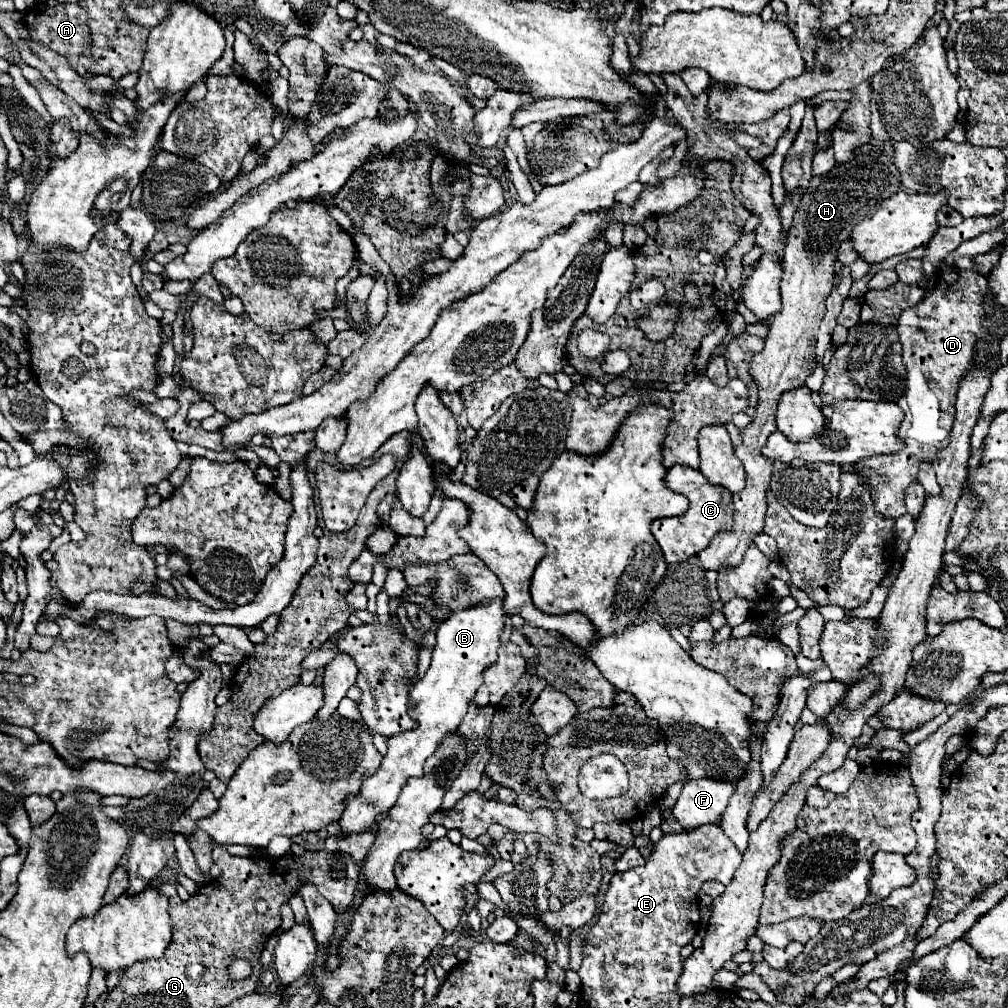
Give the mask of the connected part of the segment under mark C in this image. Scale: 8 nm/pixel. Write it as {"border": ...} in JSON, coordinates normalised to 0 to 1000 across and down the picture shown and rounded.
{"border":[[[669,461],[663,465],[661,471],[661,481],[683,493],[685,505],[675,511],[675,513],[665,513],[665,515],[651,515],[647,519],[647,529],[657,543],[661,559],[675,559],[681,557],[688,551],[692,551],[696,545],[702,543],[706,533],[714,527],[722,527],[726,521],[726,489],[720,487],[720,483],[710,483],[700,477],[700,473],[692,465],[685,465],[681,461]]]}

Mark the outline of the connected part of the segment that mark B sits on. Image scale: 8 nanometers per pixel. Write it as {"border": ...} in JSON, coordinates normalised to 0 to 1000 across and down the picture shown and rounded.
{"border":[[[490,594],[486,598],[478,598],[476,602],[446,608],[446,612],[435,622],[435,636],[429,648],[427,662],[407,686],[407,693],[411,697],[407,707],[415,715],[415,719],[411,725],[395,727],[385,733],[385,749],[381,751],[379,759],[371,769],[359,773],[355,791],[343,797],[343,805],[337,813],[341,826],[367,824],[371,813],[393,797],[403,773],[421,769],[419,761],[423,753],[431,749],[440,731],[454,723],[458,711],[464,705],[464,695],[478,680],[480,664],[492,656],[492,644],[496,642],[500,614],[502,608],[498,604],[498,594]]]}

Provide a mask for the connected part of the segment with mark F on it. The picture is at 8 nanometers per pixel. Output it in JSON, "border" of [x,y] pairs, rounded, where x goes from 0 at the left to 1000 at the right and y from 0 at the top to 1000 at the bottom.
{"border":[[[685,773],[685,777],[679,777],[667,809],[681,824],[700,816],[710,816],[720,805],[726,787],[726,777],[714,777],[708,773]]]}

